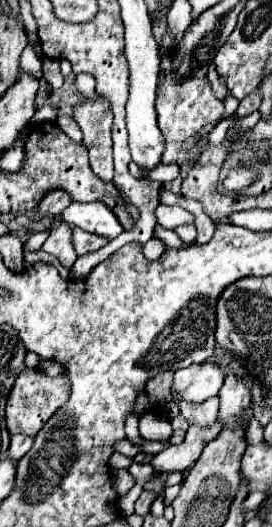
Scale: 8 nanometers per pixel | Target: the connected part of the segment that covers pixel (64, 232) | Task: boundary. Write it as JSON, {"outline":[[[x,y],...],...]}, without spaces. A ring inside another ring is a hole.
{"outline":[[[60,217],[52,219],[50,227],[48,227],[48,239],[44,241],[44,247],[42,251],[54,255],[60,259],[60,263],[64,267],[72,267],[74,261],[76,261],[76,251],[72,247],[72,229],[66,225],[66,223],[60,223]]]}

